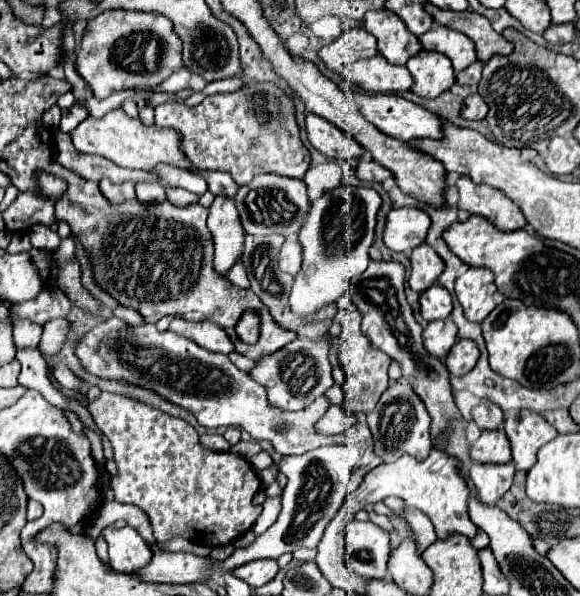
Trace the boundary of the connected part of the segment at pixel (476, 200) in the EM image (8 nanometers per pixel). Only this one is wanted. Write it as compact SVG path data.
M458 176L456 188L460 194L458 210L480 214L500 230L524 228L526 218L522 210L510 198L506 198L506 194L502 194L498 188L492 188L486 184L474 184L466 176Z

